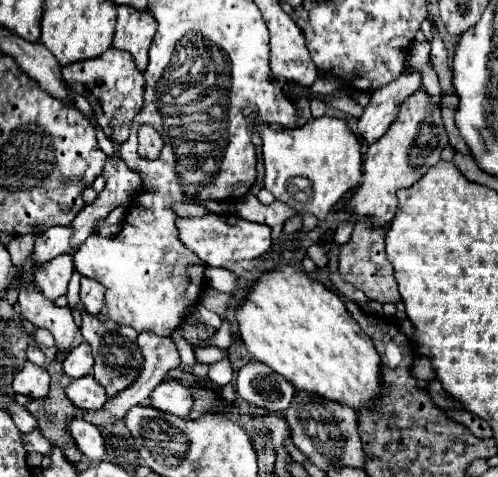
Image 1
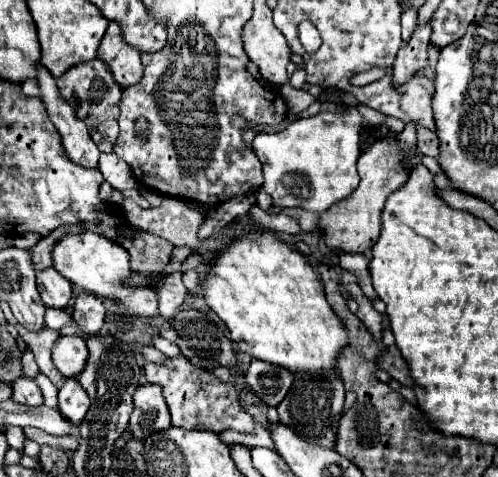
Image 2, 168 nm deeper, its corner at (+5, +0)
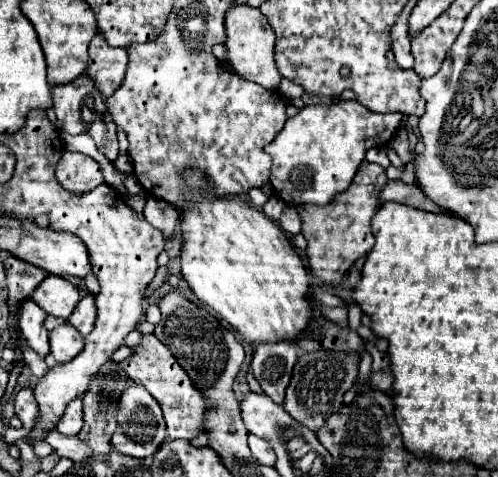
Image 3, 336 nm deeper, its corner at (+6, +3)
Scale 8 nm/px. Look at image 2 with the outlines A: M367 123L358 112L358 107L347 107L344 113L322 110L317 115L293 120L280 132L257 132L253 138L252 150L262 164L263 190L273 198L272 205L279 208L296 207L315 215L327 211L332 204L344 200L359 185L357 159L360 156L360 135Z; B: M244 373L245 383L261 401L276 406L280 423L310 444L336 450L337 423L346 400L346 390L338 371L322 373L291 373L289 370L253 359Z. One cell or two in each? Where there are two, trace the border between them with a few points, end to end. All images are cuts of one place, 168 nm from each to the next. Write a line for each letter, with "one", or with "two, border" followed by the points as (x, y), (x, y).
A: one
B: two, border (294, 373), (290, 388), (276, 407)

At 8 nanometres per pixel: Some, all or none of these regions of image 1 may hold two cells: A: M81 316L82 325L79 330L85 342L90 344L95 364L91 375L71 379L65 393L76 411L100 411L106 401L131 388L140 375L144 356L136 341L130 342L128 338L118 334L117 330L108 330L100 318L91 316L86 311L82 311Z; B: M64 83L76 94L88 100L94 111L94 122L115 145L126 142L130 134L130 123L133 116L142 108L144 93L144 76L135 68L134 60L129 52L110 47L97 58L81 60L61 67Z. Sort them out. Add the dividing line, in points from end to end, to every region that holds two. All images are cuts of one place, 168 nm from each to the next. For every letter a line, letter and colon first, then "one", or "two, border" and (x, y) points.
A: two, border (92, 374), (103, 388), (107, 400)
B: one

